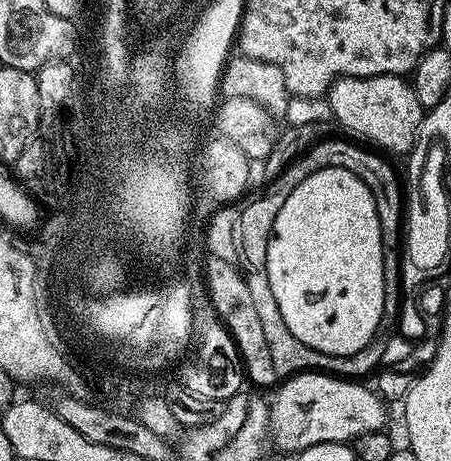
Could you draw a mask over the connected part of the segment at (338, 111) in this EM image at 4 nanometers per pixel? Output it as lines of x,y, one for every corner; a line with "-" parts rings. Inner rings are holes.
375,75
374,77
338,77
329,87
327,100
332,113
332,120
338,126
350,129
352,136
357,139
366,137
374,141
378,150
390,149
393,153
408,154
416,142
417,131
421,125
423,110
415,95
412,84
404,76

